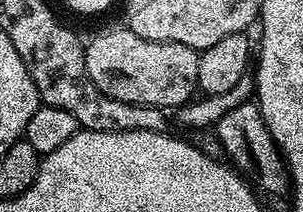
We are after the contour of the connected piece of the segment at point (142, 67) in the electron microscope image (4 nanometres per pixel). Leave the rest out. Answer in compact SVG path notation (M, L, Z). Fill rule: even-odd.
M120 25L114 31L105 31L93 40L84 44L85 68L89 80L107 97L115 101L127 101L131 105L151 105L162 109L176 109L184 107L194 98L198 90L199 61L201 56L195 49L178 43L164 43L163 41L147 41L139 37L128 26Z

